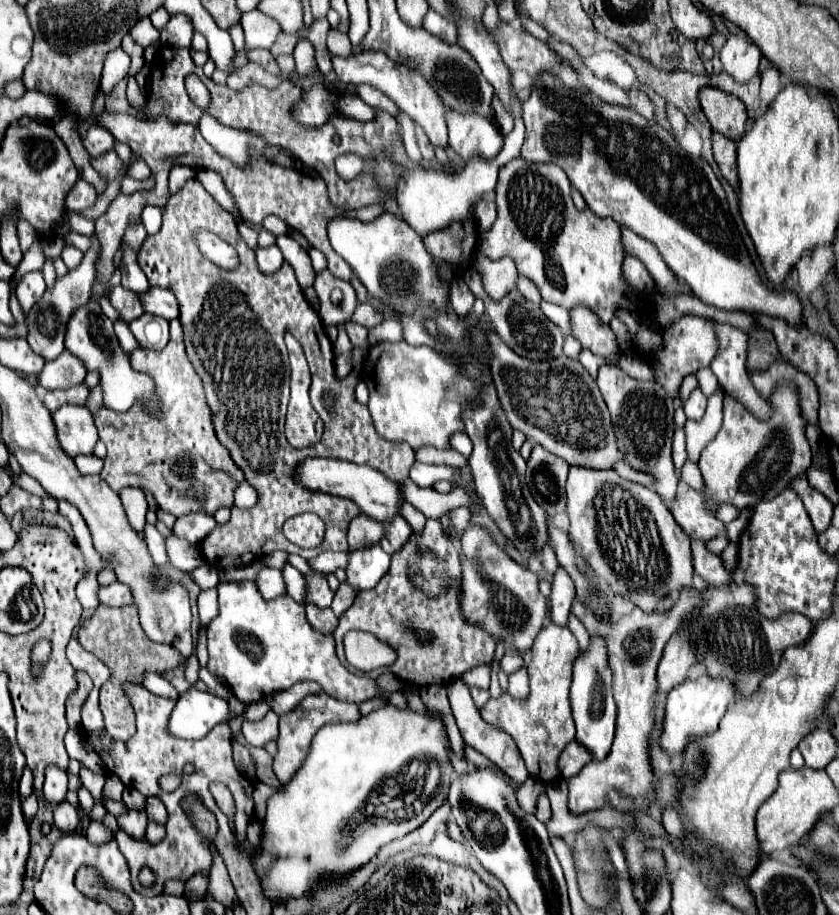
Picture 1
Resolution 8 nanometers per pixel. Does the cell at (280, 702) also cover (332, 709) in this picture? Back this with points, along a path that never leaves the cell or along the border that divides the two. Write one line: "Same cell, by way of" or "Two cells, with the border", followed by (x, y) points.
Two cells, with the border (280, 716), (284, 715), (285, 713), (288, 713), (289, 711), (292, 711), (304, 699), (304, 696), (307, 696), (308, 694), (318, 693), (321, 690)

